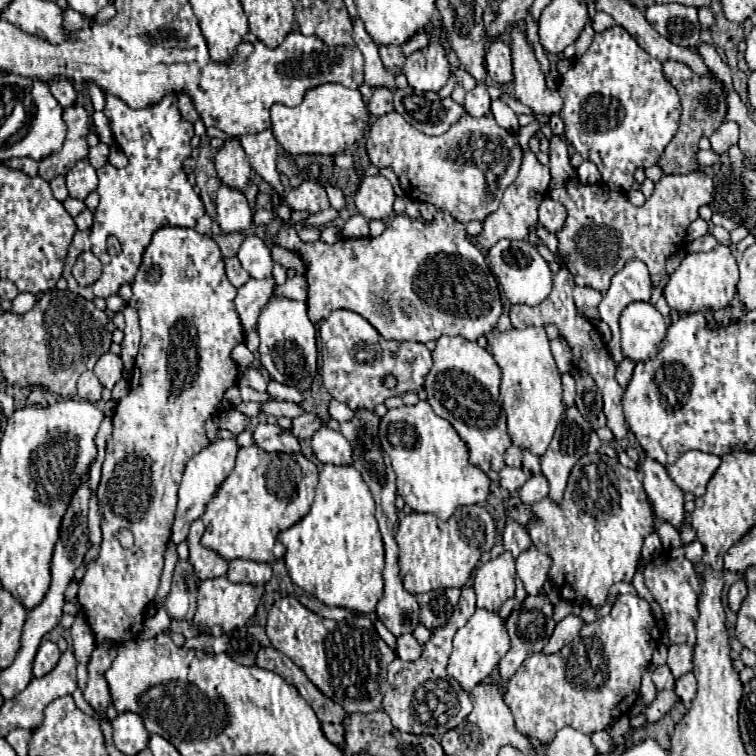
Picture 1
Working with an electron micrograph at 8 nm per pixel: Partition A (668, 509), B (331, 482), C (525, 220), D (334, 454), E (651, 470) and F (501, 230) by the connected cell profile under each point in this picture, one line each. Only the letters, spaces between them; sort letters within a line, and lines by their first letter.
A E
B
C F
D

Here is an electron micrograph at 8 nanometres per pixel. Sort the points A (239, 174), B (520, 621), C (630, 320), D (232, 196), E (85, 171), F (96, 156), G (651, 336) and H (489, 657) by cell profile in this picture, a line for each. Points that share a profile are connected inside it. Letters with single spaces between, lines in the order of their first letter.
A
B
C G
D
E
F
H

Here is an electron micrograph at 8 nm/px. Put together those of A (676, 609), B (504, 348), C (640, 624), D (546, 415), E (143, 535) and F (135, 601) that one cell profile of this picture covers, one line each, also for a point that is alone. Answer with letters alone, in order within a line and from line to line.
A
B D
C
E F

